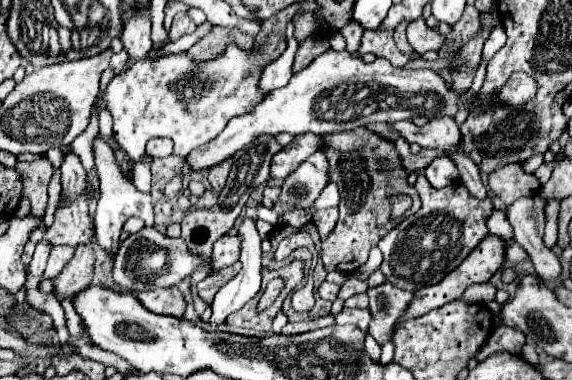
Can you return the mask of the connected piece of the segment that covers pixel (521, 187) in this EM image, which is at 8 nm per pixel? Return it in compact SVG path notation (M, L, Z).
M520 163L506 165L490 173L488 185L494 195L498 195L506 205L512 205L512 201L520 197L532 197L540 189L540 181L536 179L536 175L526 175Z

